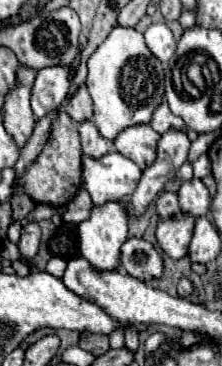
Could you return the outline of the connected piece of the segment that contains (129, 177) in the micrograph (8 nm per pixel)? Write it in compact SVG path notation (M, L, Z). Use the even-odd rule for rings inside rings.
M107 153L105 157L101 157L101 161L83 157L83 189L91 195L95 207L105 205L109 201L127 199L135 191L139 179L141 179L141 169L121 153Z

